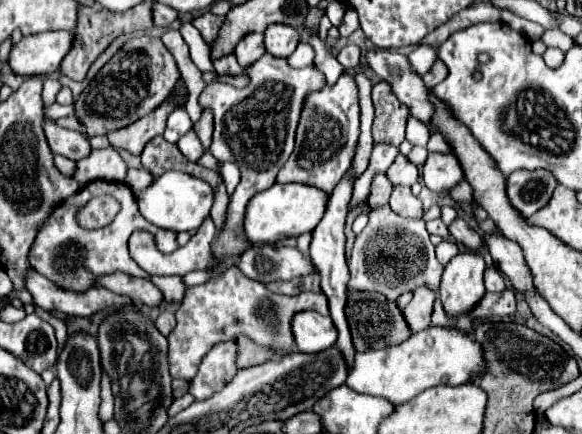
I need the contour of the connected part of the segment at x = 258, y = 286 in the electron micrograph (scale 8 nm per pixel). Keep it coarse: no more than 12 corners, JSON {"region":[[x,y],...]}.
{"region":[[233,267],[185,291],[169,369],[191,379],[217,343],[295,353],[291,321],[323,293],[271,293]]}

